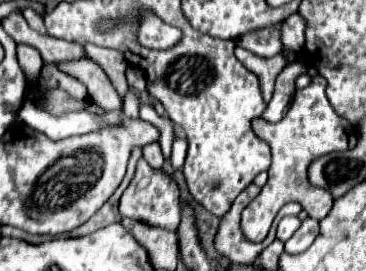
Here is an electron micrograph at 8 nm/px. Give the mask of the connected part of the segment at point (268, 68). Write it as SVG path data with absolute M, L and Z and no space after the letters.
M236 47L236 57L242 61L242 65L252 71L258 79L260 79L260 91L262 91L262 99L264 103L268 105L270 97L272 97L272 89L274 89L274 81L280 73L280 69L286 64L286 58L284 55L276 55L276 57L270 57L270 59L262 59L262 57L256 57L254 53L242 49L242 47Z

